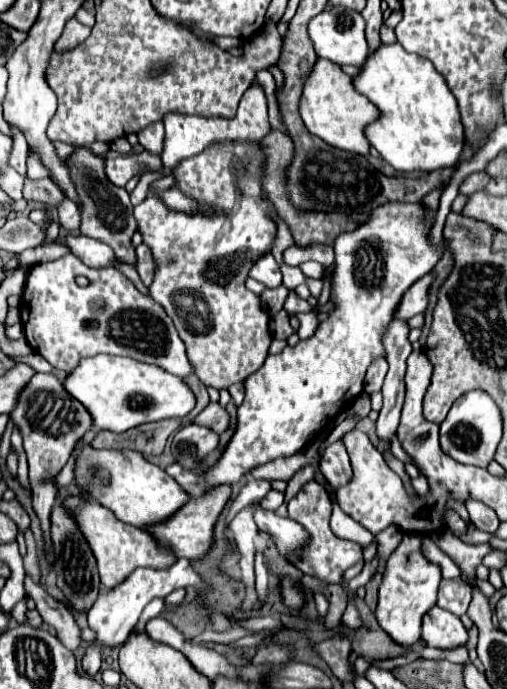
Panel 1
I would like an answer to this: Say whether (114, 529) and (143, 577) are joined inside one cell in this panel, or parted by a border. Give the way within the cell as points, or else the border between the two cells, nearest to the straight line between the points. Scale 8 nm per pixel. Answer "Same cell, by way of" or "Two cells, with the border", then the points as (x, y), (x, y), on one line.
Two cells, with the border (102, 588), (114, 588), (120, 582), (125, 582), (126, 578), (136, 568), (162, 567), (163, 569), (168, 569), (177, 559)

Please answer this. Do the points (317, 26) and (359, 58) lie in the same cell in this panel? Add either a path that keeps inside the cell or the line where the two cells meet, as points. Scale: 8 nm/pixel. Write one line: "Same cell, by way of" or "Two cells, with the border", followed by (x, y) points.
Same cell, by way of (348, 58)

